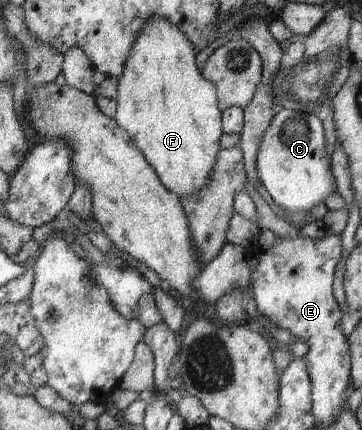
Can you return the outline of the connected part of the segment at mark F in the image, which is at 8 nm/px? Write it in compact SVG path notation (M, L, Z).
M151 16L133 40L116 92L115 121L137 144L161 183L179 199L209 185L223 133L215 86L197 68L196 53L177 25Z

